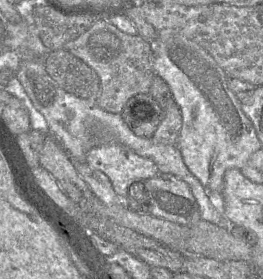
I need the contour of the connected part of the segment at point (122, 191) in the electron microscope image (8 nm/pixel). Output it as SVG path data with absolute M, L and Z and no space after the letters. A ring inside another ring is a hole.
M120 143L92 148L86 156L86 162L107 175L115 193L123 201L132 183L145 181L159 173L157 165L151 159L136 154Z

